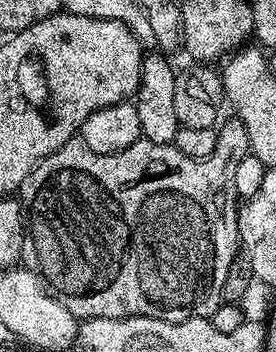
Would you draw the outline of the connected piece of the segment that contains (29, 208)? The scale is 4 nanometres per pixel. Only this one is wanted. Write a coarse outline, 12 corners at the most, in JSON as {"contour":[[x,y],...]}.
{"contour":[[231,117],[185,157],[76,137],[22,266],[76,319],[210,319],[240,254]]}

